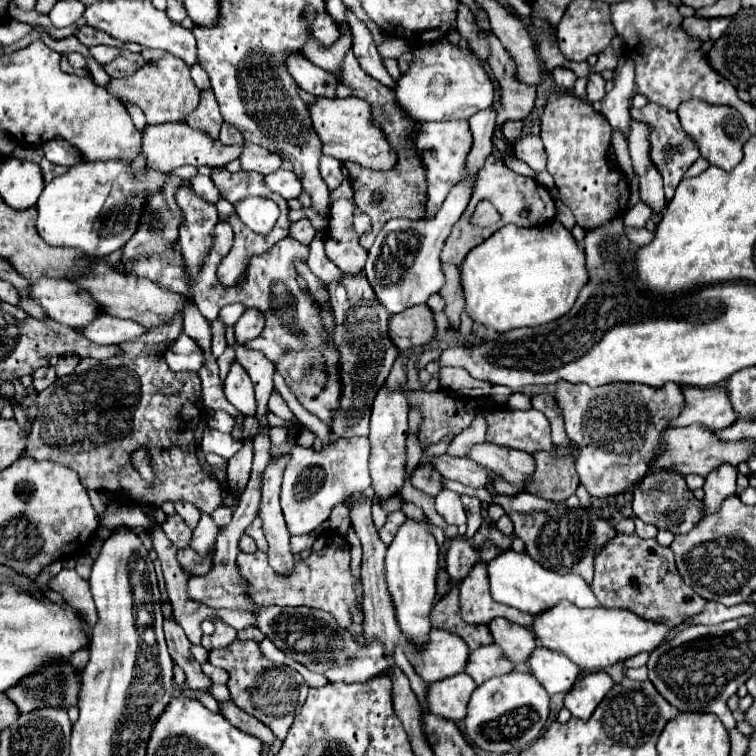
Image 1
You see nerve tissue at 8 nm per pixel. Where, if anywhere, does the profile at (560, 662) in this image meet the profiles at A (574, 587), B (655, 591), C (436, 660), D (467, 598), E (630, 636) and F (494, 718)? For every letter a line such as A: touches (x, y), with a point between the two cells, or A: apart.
A: apart
B: apart
C: apart
D: apart
E: touches (565, 654)
F: touches (540, 683)

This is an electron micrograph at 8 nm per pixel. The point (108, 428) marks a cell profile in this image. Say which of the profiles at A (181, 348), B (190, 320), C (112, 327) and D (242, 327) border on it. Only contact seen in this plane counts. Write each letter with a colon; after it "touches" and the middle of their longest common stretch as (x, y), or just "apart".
A: touches (169, 365)
B: touches (182, 323)
C: touches (134, 340)
D: apart

